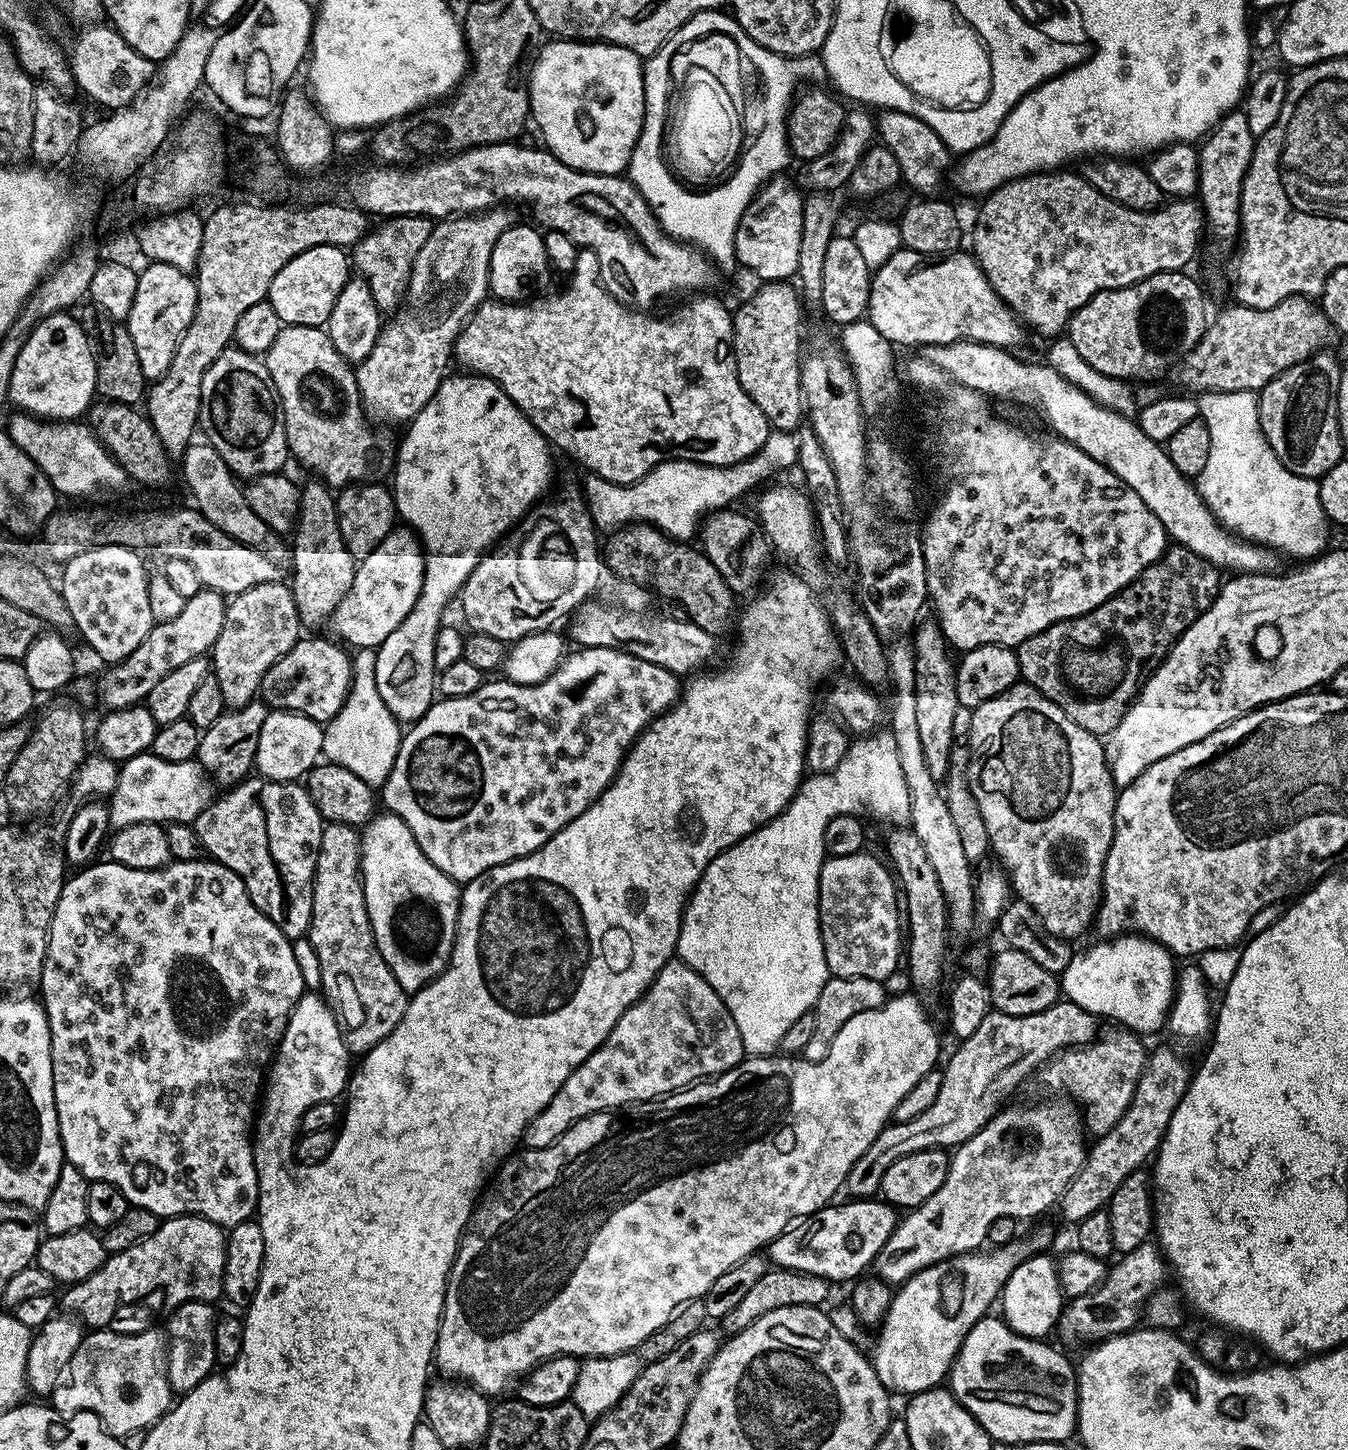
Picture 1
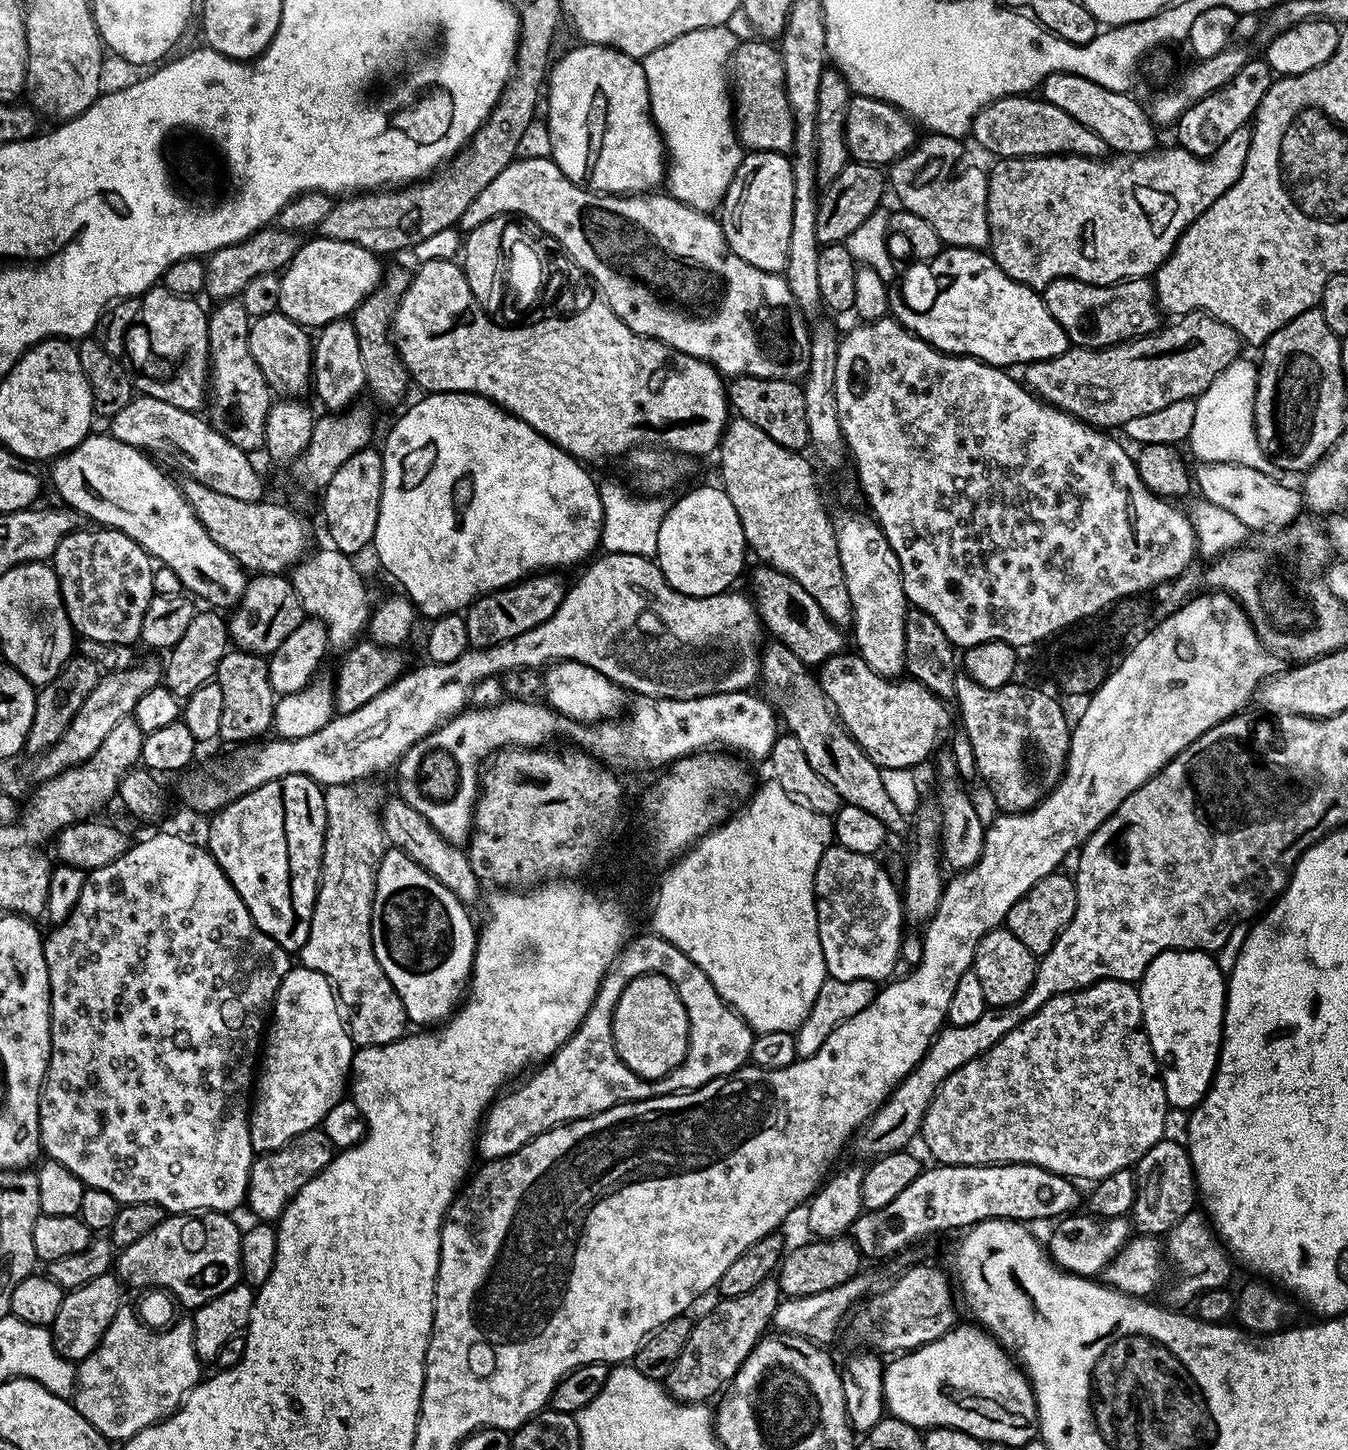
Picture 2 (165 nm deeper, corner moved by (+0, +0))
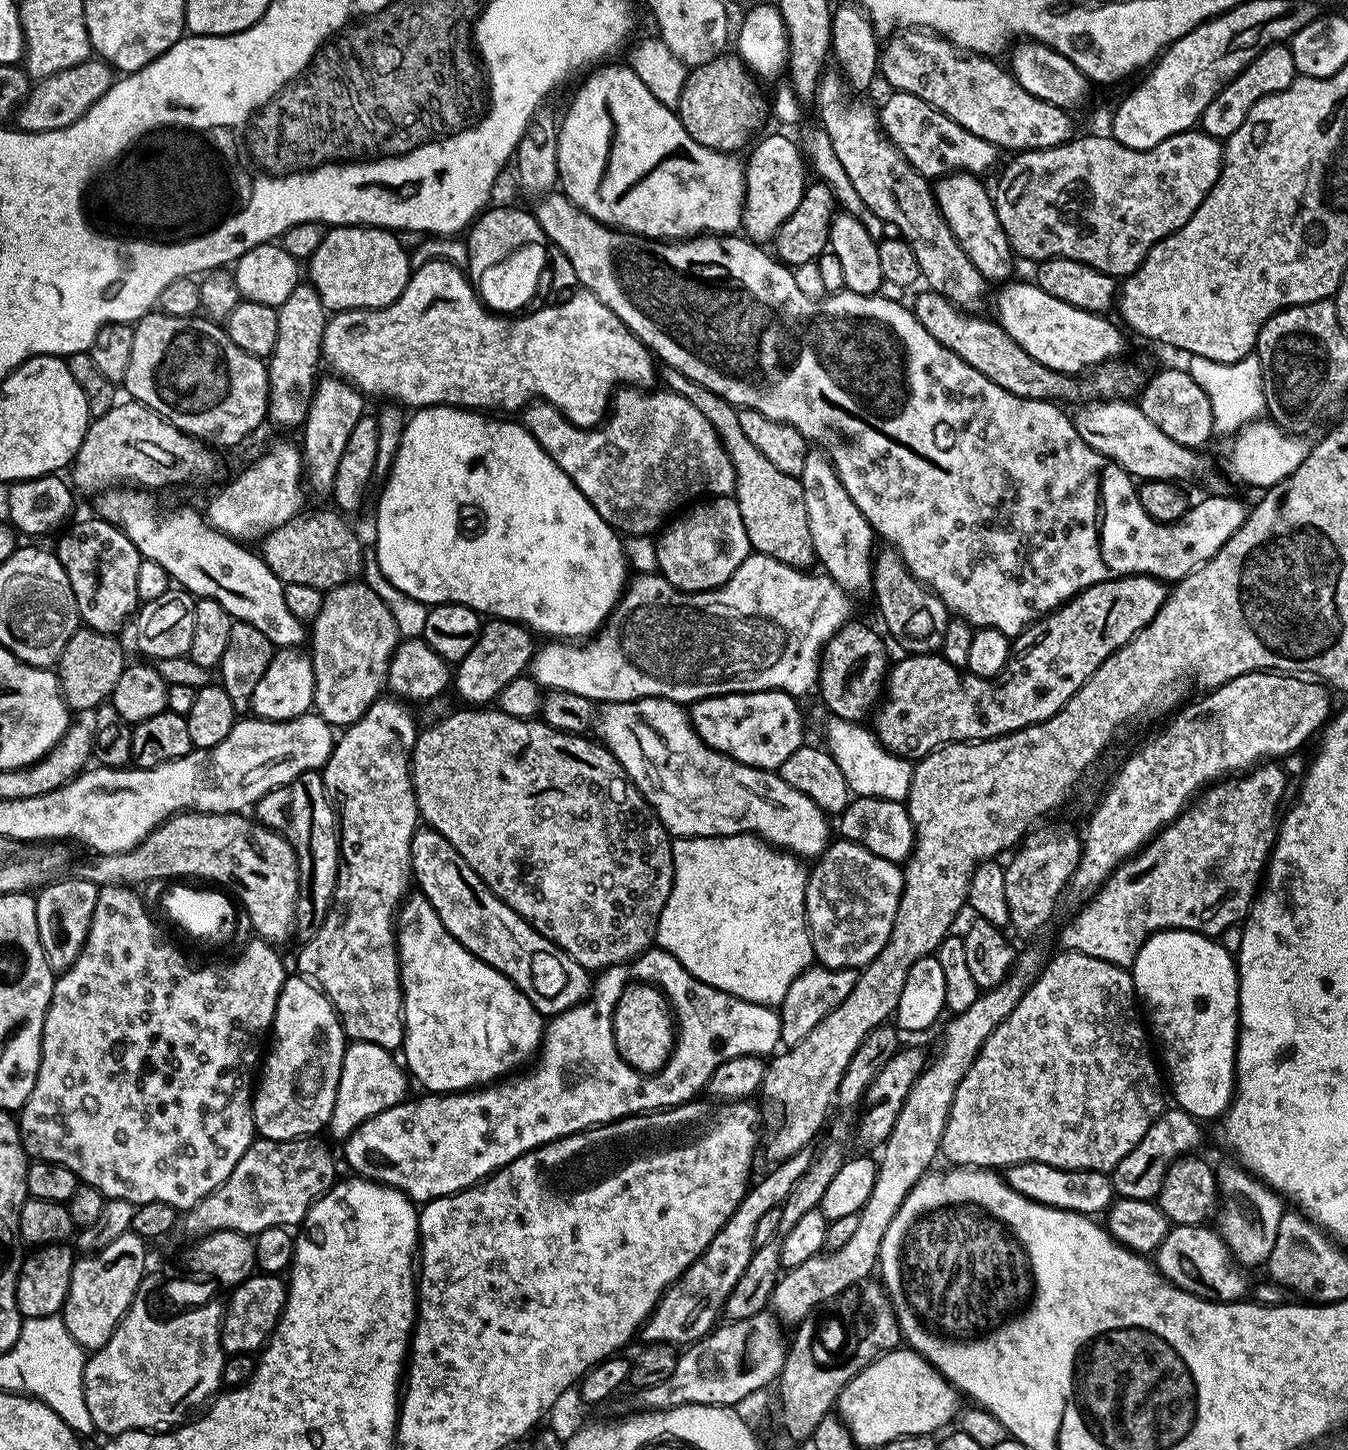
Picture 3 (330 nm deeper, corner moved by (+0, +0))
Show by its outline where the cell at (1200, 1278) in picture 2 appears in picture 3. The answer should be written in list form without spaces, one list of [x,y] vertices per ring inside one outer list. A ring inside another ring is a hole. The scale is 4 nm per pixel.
[[[1239,1163],[1215,1165],[1216,1187],[1218,1189],[1219,1199],[1222,1201],[1222,1207],[1214,1220],[1214,1227],[1219,1232],[1220,1237],[1226,1242],[1226,1246],[1232,1252],[1236,1263],[1245,1270],[1253,1270],[1259,1266],[1267,1265],[1270,1258],[1270,1250],[1274,1250],[1274,1238],[1278,1238],[1278,1222],[1282,1222],[1282,1214],[1286,1211],[1285,1201],[1280,1193],[1275,1192],[1268,1187],[1263,1180],[1247,1172],[1245,1168],[1240,1167]]]

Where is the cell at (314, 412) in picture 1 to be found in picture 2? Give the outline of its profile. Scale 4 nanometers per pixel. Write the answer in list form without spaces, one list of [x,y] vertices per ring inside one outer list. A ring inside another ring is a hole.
[[[277,310],[265,316],[251,321],[248,330],[248,341],[250,342],[250,354],[254,362],[262,370],[265,380],[273,389],[281,388],[281,393],[296,398],[299,392],[309,391],[310,373],[312,371],[312,349],[313,341],[308,340],[309,333],[304,325],[296,324],[289,316]]]

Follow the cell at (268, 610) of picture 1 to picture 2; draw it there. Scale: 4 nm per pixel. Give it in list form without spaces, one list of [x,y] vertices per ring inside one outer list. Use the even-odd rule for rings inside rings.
[[[256,574],[245,583],[244,597],[227,617],[228,635],[239,651],[255,652],[258,656],[268,658],[305,619],[302,602],[287,575]]]

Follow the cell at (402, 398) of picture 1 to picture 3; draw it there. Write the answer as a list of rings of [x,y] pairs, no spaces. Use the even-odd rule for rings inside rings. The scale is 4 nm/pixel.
[[[280,444],[277,448],[269,450],[265,456],[260,456],[245,472],[234,477],[216,497],[208,504],[206,519],[216,531],[232,540],[241,542],[259,541],[278,526],[290,522],[295,516],[301,515],[300,506],[304,502],[305,489],[302,487],[302,477],[305,475],[304,457],[301,449],[292,444]]]

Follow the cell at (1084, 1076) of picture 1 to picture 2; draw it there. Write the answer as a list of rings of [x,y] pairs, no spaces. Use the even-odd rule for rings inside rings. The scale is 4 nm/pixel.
[[[1099,980],[1086,988],[1078,988],[1074,992],[1050,998],[1046,1006],[1026,1018],[1020,1027],[1006,1034],[1006,1038],[999,1040],[993,1048],[966,1062],[966,1066],[954,1070],[954,1074],[950,1074],[946,1082],[942,1082],[930,1106],[925,1110],[920,1136],[925,1146],[934,1155],[940,1156],[940,1164],[1036,1164],[1059,1176],[1095,1182],[1123,1168],[1131,1169],[1140,1161],[1142,1154],[1150,1150],[1150,1146],[1165,1139],[1164,1123],[1168,1120],[1168,1112],[1170,1113],[1170,1105],[1164,1083],[1160,1081],[1160,1067],[1144,1029],[1139,987],[1126,980]]]

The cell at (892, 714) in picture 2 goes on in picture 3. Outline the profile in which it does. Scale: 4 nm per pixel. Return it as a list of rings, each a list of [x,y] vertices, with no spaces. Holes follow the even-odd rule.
[[[1120,576],[1117,580],[1098,582],[1082,590],[1041,620],[1035,620],[1025,632],[1014,640],[1014,658],[997,676],[976,676],[963,668],[956,668],[944,660],[943,655],[905,655],[891,665],[886,677],[886,695],[874,712],[874,731],[881,744],[896,756],[913,762],[929,756],[935,748],[953,742],[992,740],[995,736],[1009,736],[1031,724],[1049,720],[1064,703],[1124,644],[1128,644],[1158,614],[1168,599],[1165,581],[1152,576]]]

